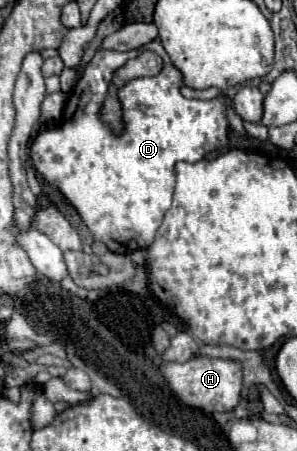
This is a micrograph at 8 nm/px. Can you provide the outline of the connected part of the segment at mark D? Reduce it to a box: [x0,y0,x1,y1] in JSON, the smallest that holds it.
[29,40,231,254]

